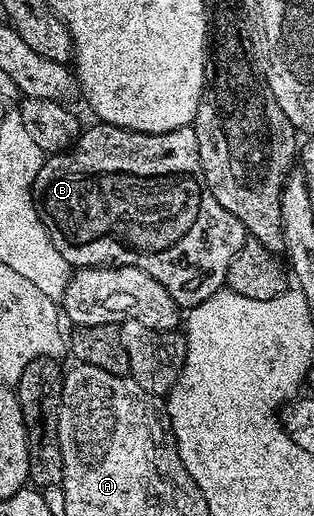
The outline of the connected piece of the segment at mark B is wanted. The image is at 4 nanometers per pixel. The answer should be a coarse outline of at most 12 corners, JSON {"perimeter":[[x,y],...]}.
{"perimeter":[[98,123],[30,187],[72,267],[140,267],[179,307],[246,228],[193,128]]}

